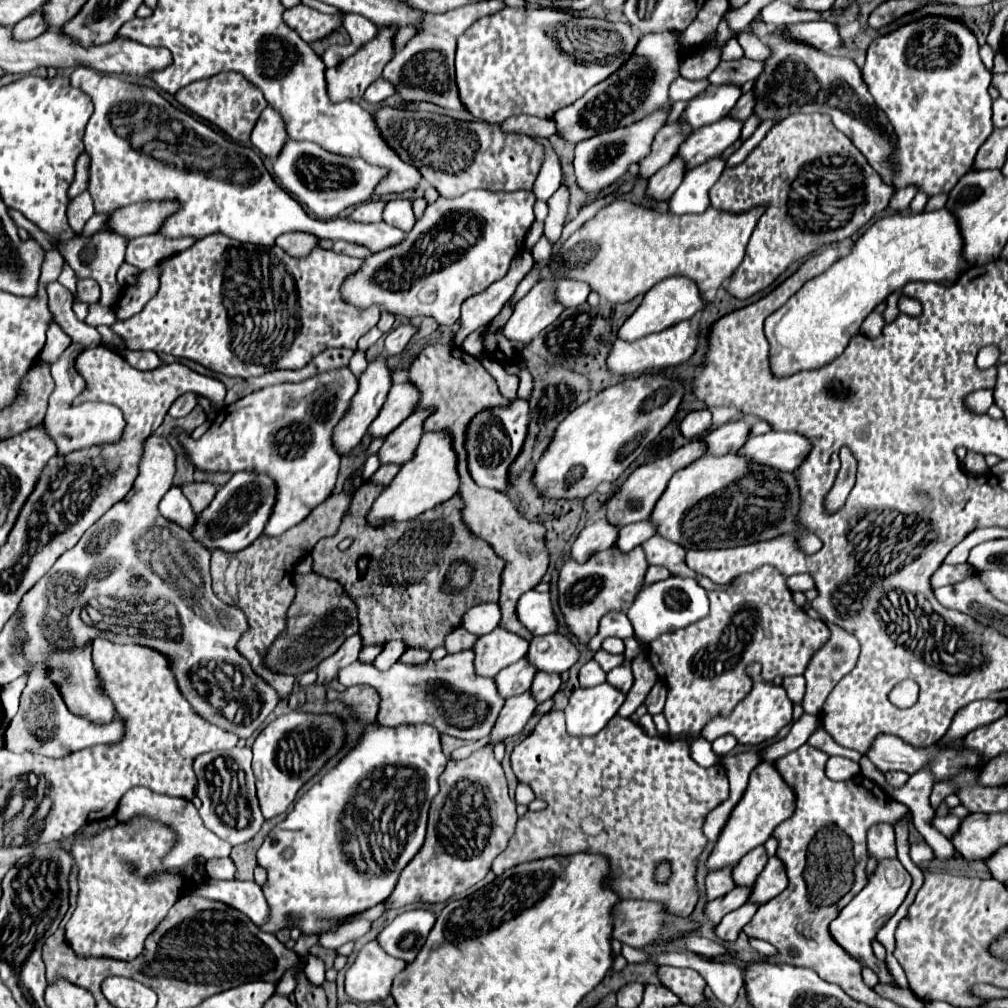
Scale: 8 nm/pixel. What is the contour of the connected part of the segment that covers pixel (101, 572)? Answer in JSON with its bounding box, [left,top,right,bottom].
[4,437,276,757]

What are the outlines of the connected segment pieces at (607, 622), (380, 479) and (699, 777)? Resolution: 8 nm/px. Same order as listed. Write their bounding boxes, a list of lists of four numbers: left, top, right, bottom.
[[588,613,634,651],[370,465,400,487],[492,709,728,917]]

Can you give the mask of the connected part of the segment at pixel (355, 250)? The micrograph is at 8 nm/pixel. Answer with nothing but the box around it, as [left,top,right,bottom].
[332,241,370,259]

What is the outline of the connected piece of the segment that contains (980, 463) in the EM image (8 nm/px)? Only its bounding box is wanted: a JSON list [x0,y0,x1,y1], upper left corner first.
[964,451,988,475]

